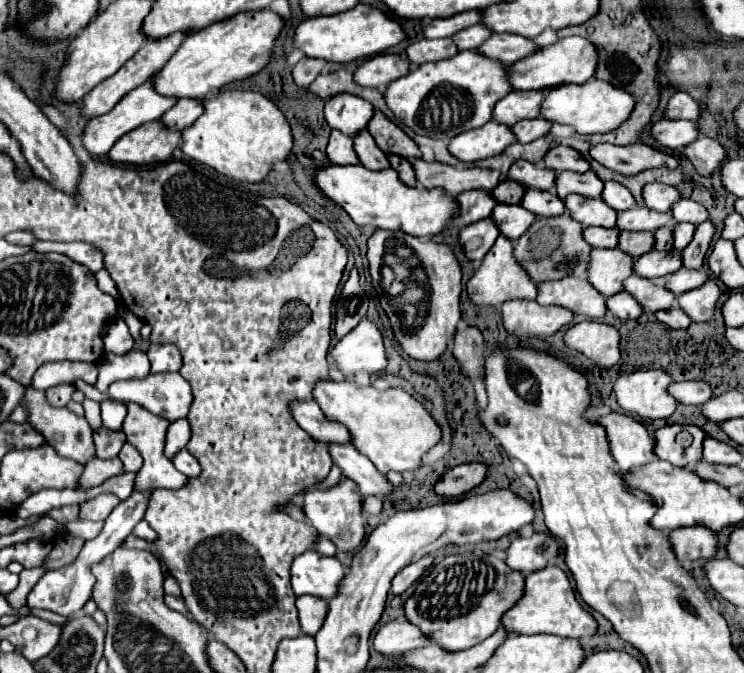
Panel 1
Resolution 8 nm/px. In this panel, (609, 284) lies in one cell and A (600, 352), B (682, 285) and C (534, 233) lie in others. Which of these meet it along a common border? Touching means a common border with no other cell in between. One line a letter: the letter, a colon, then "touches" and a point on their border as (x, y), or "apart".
A: apart
B: apart
C: touches (588, 263)

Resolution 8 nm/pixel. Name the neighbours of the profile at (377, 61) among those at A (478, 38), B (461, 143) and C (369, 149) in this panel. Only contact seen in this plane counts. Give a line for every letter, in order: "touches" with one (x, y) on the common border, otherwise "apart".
A: apart
B: apart
C: apart

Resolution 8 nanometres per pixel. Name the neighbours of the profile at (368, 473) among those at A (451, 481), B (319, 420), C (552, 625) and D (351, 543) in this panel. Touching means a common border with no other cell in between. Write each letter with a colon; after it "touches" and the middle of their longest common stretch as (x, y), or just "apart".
A: apart
B: touches (340, 443)
C: apart
D: touches (356, 484)

